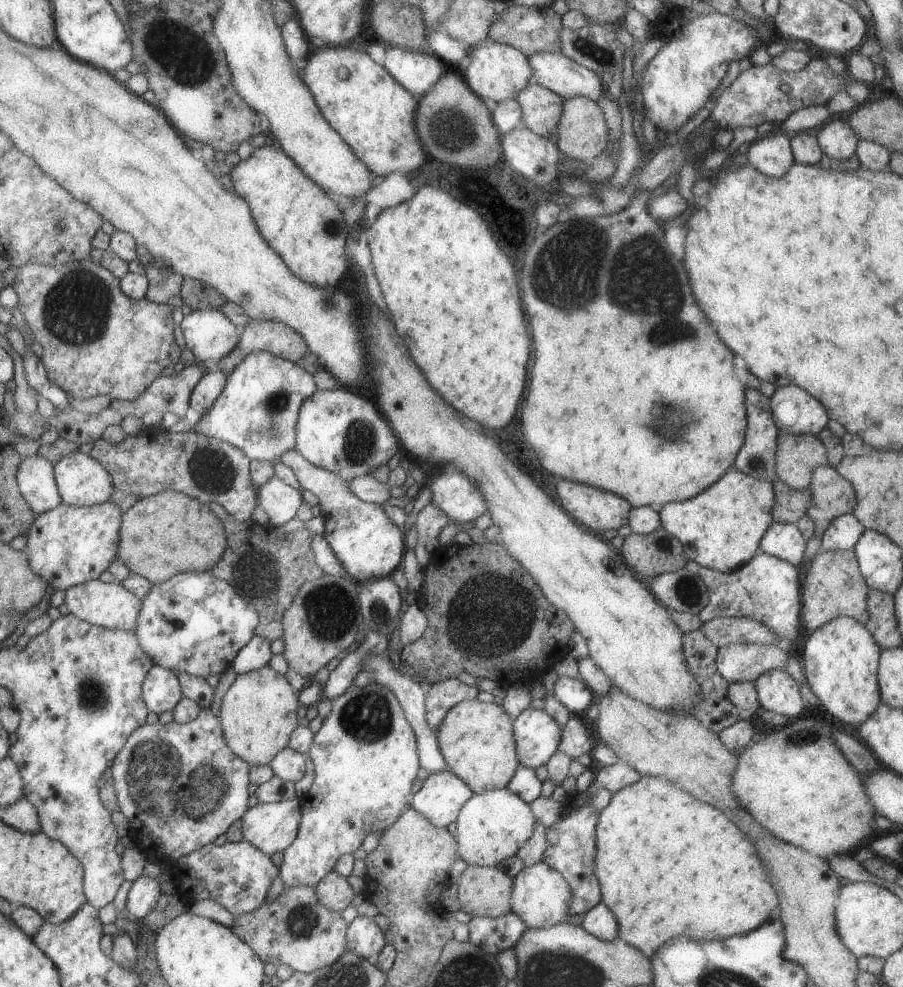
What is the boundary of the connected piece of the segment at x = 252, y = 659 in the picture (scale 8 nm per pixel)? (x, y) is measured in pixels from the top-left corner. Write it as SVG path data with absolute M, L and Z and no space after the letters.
M254 635L239 651L231 664L238 675L258 670L269 664L273 657L271 642L260 635Z

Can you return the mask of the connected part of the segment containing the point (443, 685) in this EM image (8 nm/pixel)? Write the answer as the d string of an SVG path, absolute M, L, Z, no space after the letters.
M456 677L434 683L425 700L426 720L437 730L450 708L463 700L476 699L479 691Z

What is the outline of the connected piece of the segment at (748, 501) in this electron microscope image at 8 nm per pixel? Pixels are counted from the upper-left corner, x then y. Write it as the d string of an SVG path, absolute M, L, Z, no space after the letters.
M732 469L694 498L666 503L659 515L662 526L682 542L686 556L701 567L729 573L760 553L760 541L774 523L773 483Z

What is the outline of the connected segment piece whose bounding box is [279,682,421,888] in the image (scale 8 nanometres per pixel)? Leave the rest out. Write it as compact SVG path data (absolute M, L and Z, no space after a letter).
M372 682L365 687L356 687L352 685L345 693L333 698L332 710L330 715L323 720L322 727L315 734L309 755L315 765L315 779L311 789L304 795L301 806L303 815L299 826L299 831L294 842L286 847L283 855L283 862L279 867L279 876L282 879L285 888L304 885L314 887L329 873L334 871L334 865L338 862L340 856L344 854L353 854L358 848L362 847L362 841L370 832L384 832L386 828L392 826L398 817L404 812L406 803L410 800L412 794L412 783L416 780L418 769L421 768L419 763L419 754L417 751L417 738L413 731L410 721L406 718L405 712L402 710L398 697L385 686Z

